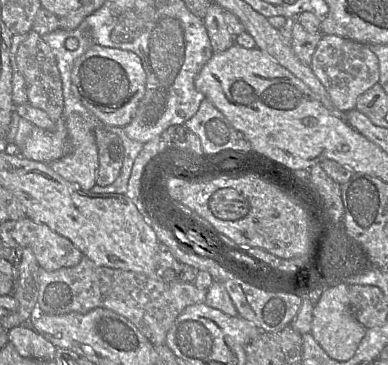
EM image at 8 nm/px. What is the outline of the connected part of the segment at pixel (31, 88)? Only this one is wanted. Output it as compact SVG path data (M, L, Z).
M31 30L26 35L16 52L16 64L25 81L28 103L43 110L56 123L64 111L62 81L56 57L50 46L43 41L38 33Z

